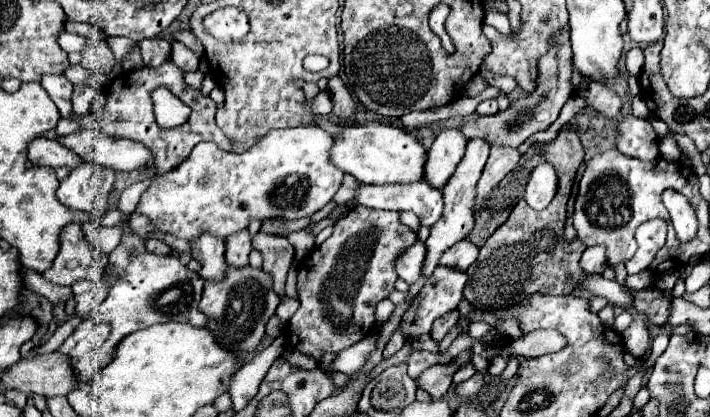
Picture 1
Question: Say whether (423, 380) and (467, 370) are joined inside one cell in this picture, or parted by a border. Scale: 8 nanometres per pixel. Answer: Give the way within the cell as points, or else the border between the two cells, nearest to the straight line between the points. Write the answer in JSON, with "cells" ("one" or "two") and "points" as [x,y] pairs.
{"cells":"two","points":[[452,383],[455,372],[457,372],[457,370],[463,364],[466,364],[468,361],[470,361]]}

